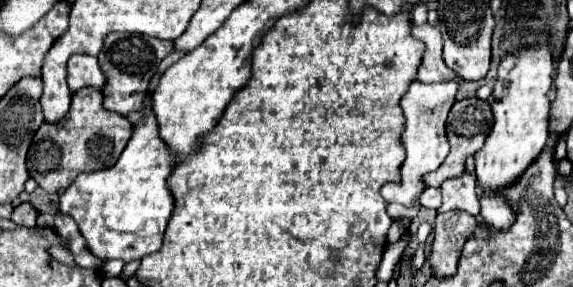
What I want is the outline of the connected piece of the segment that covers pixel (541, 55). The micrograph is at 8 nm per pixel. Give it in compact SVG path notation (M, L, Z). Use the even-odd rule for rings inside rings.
M546 33L538 37L534 47L522 49L516 55L506 55L498 67L498 79L488 103L494 111L494 127L484 147L474 155L476 161L476 195L480 201L480 219L488 229L506 231L516 221L516 211L510 205L506 191L518 183L522 173L540 157L548 141L550 87L554 63L546 43Z

